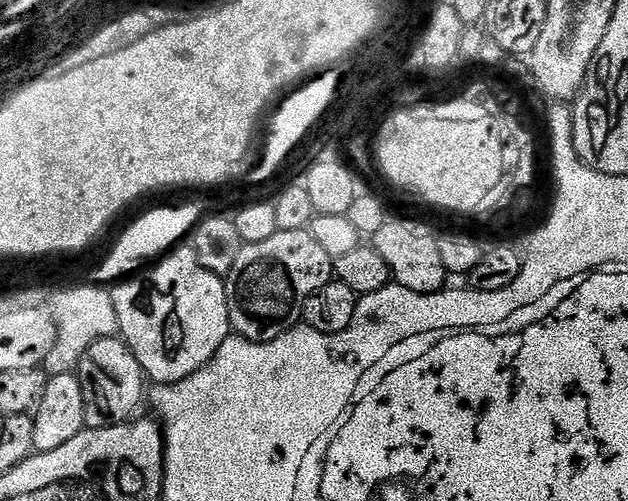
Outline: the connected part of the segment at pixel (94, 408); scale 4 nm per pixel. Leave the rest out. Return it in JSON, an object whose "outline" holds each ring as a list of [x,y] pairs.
{"outline":[[[120,338],[96,340],[82,354],[78,375],[84,399],[84,423],[89,428],[105,428],[115,424],[127,424],[137,415],[140,399],[145,399],[146,377],[140,369],[138,358]]]}

